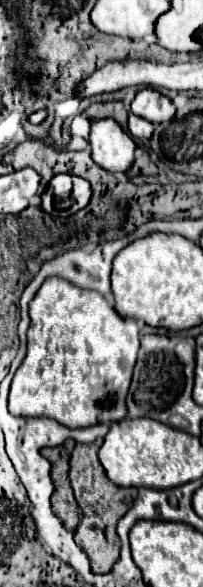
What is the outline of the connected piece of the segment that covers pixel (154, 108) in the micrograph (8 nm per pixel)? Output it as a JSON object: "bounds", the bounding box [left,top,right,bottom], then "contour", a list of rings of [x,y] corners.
{"bounds":[132,88,174,124],"contour":[[[144,88],[132,100],[132,112],[140,118],[146,118],[152,124],[160,124],[174,116],[174,104],[158,90]]]}

